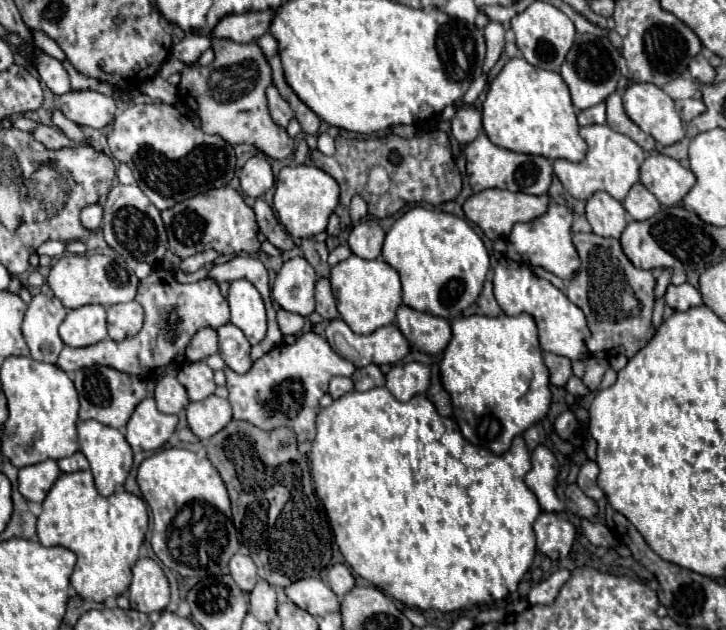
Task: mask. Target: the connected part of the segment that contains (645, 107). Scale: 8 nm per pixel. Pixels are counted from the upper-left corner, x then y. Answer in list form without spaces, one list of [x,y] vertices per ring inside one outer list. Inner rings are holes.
[[[632,83],[624,91],[624,111],[626,115],[648,135],[652,135],[662,145],[672,145],[684,137],[682,119],[674,109],[674,101],[656,85],[652,83]]]

